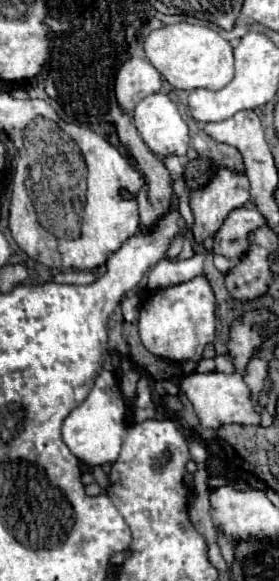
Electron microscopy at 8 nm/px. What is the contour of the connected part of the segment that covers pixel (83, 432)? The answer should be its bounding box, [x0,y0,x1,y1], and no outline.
[63,371,125,467]

